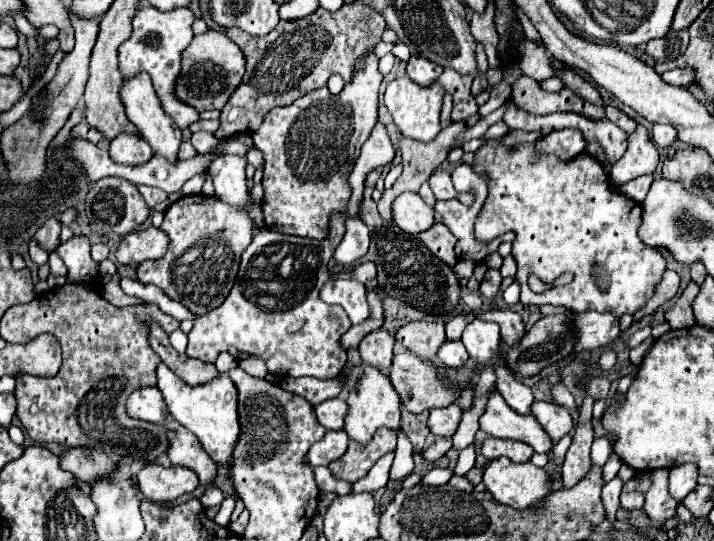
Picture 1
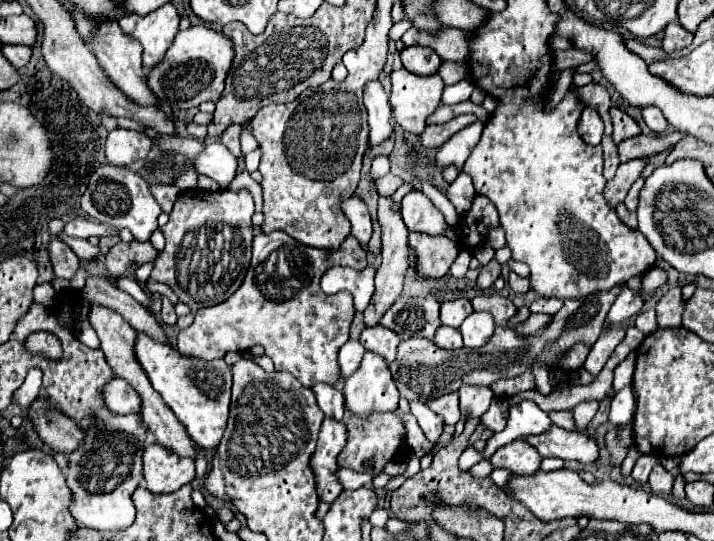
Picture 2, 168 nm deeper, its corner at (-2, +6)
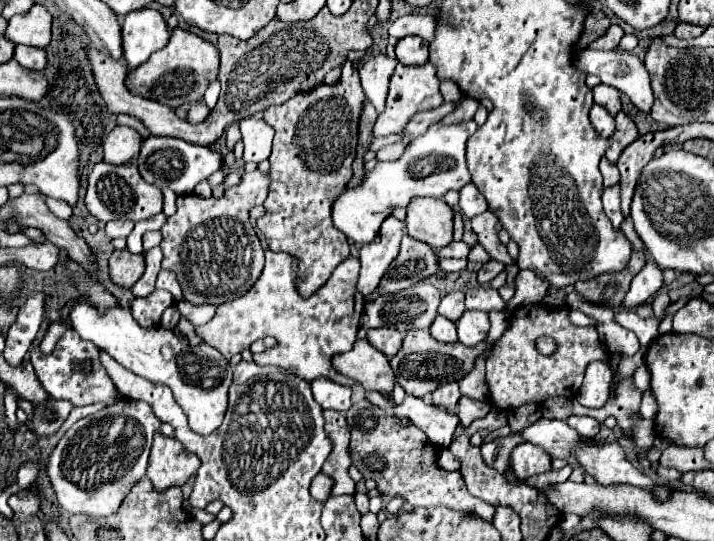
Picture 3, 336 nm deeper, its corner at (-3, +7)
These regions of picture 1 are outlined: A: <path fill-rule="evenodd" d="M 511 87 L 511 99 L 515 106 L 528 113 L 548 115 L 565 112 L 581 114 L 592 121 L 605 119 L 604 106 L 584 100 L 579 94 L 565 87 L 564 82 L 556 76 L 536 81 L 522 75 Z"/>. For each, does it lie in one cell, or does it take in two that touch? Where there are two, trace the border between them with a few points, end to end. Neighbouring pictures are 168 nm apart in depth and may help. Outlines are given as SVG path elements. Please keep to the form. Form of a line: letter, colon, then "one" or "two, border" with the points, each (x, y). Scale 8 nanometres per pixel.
A: two, border (539, 81), (538, 84), (546, 91), (557, 92), (565, 87)

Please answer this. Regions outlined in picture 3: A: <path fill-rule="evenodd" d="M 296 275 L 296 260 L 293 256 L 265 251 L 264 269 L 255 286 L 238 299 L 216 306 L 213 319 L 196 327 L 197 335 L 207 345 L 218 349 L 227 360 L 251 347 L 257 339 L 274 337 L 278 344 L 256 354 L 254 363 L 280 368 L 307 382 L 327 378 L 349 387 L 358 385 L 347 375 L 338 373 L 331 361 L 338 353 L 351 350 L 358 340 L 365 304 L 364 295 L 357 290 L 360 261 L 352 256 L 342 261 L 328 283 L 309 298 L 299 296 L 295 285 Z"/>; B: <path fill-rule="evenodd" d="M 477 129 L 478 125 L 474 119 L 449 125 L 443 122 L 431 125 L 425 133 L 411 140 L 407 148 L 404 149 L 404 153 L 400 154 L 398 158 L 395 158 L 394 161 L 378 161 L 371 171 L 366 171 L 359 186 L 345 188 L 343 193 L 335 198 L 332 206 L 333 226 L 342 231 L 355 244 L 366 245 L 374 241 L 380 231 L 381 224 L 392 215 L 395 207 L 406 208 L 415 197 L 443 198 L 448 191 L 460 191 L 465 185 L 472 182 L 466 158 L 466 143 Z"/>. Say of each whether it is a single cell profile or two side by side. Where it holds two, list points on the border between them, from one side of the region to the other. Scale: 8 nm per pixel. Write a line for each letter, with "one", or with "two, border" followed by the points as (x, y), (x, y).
A: one
B: one

